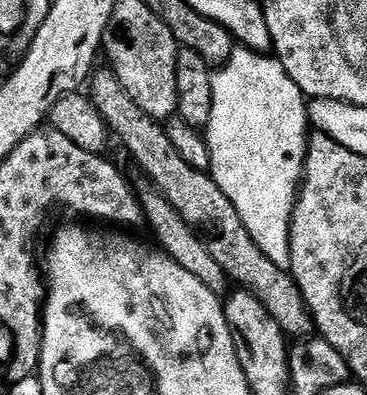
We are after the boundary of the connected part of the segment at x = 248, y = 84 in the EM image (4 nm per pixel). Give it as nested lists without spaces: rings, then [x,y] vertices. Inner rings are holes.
[[[236,47],[232,50],[232,58],[228,64],[223,66],[212,78],[212,90],[214,91],[214,107],[210,111],[210,123],[206,130],[208,136],[208,150],[206,156],[211,165],[210,176],[218,183],[220,190],[226,195],[226,199],[230,199],[230,203],[234,203],[234,211],[238,211],[238,215],[242,219],[242,223],[246,227],[246,231],[250,231],[250,235],[254,239],[254,243],[258,243],[258,247],[262,247],[262,251],[266,255],[266,259],[270,259],[270,263],[274,263],[278,267],[288,269],[292,263],[290,255],[290,227],[292,226],[292,209],[296,206],[298,190],[302,185],[304,176],[304,154],[308,148],[309,138],[304,137],[303,127],[296,122],[296,113],[292,107],[292,101],[286,94],[280,93],[272,101],[272,65],[274,69],[274,61],[271,56],[261,55],[252,52],[250,49]]]

